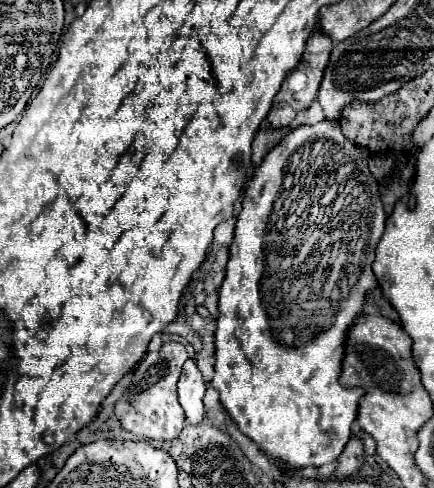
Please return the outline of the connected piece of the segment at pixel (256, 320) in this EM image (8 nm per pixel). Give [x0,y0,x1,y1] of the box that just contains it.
[212,119,384,467]

